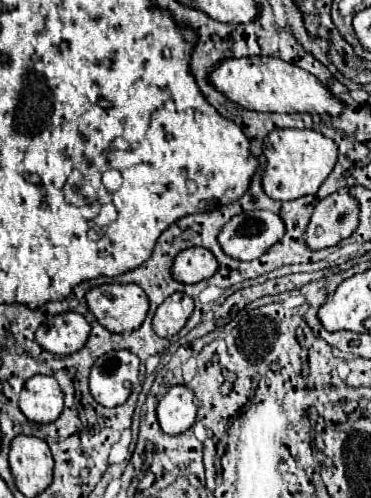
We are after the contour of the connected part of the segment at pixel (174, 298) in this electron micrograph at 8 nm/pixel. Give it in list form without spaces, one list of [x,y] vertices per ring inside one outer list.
[[[174,293],[164,299],[152,319],[152,329],[158,337],[174,337],[194,311],[194,301],[186,293]]]

